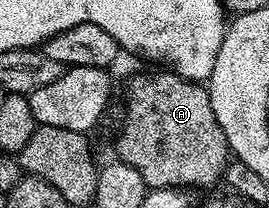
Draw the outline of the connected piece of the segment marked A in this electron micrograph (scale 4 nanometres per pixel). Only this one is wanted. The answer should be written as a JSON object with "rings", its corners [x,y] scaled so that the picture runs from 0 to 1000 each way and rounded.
{"rings":[[[572,337],[572,356],[509,356],[480,394],[480,495],[435,644],[431,755],[487,788],[554,913],[818,880],[859,726],[814,577],[799,577],[773,428],[639,337]]]}

